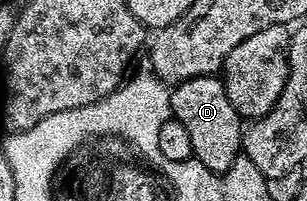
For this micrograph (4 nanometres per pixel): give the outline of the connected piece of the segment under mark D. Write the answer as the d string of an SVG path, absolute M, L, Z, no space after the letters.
M216 75L200 76L172 85L167 101L172 119L183 122L187 135L191 137L192 159L199 161L207 170L223 173L236 162L242 151L241 133L243 117L231 106L224 83Z

